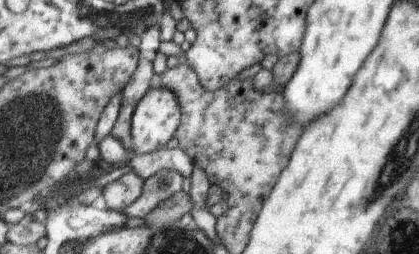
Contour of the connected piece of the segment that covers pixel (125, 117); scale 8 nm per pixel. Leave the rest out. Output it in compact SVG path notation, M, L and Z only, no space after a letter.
M160 23L152 29L148 29L138 45L140 51L140 67L136 67L136 73L128 81L128 85L122 89L122 101L120 101L120 111L118 119L110 131L110 135L118 141L126 139L130 135L130 125L132 125L132 113L136 103L144 97L144 93L152 87L152 61L154 55L158 53L158 43L160 43Z

